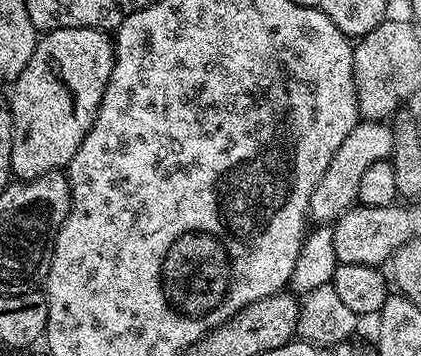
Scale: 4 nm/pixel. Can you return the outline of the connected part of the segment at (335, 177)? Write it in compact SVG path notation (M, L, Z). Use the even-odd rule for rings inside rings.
M360 120L354 125L352 132L344 140L344 144L340 144L340 148L336 148L336 156L332 156L332 164L328 164L328 172L324 172L320 184L316 184L316 188L308 200L310 214L315 218L313 221L318 224L337 222L346 210L358 202L358 189L364 172L368 172L368 168L372 168L372 164L387 161L392 152L393 129L385 121Z

